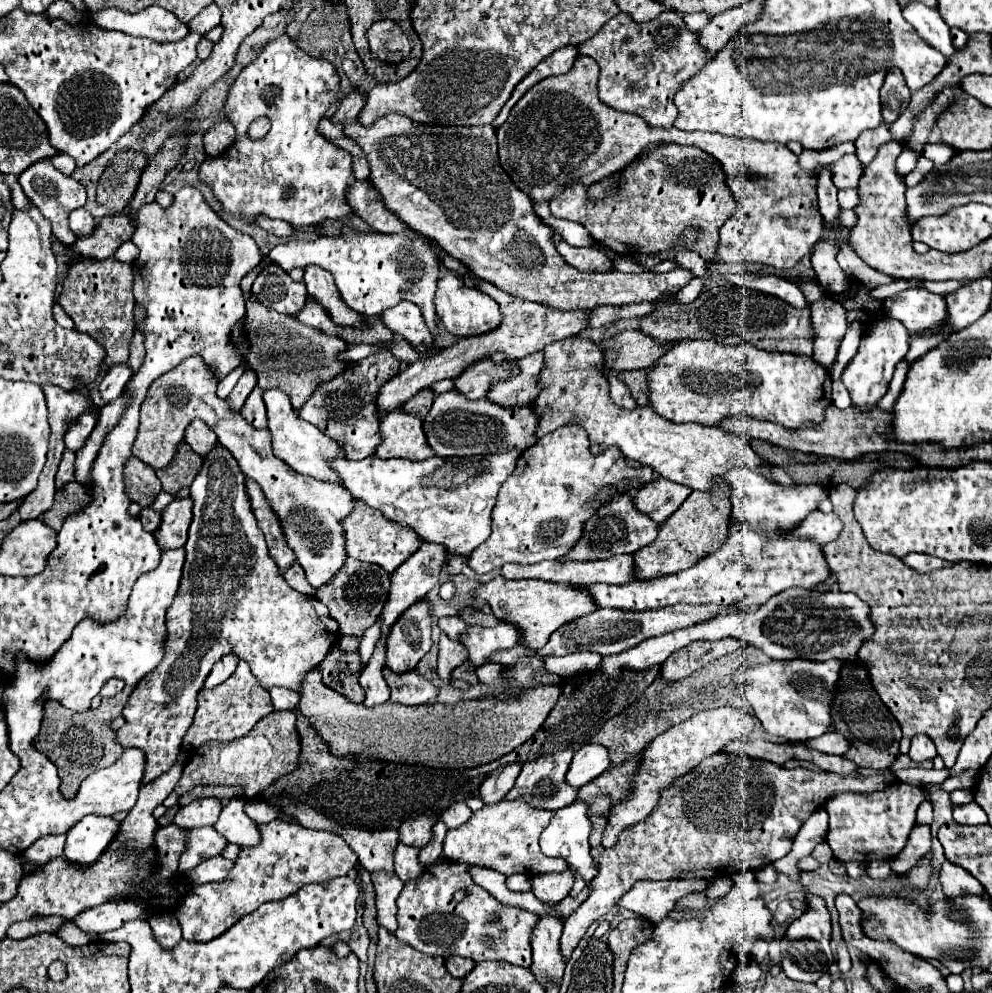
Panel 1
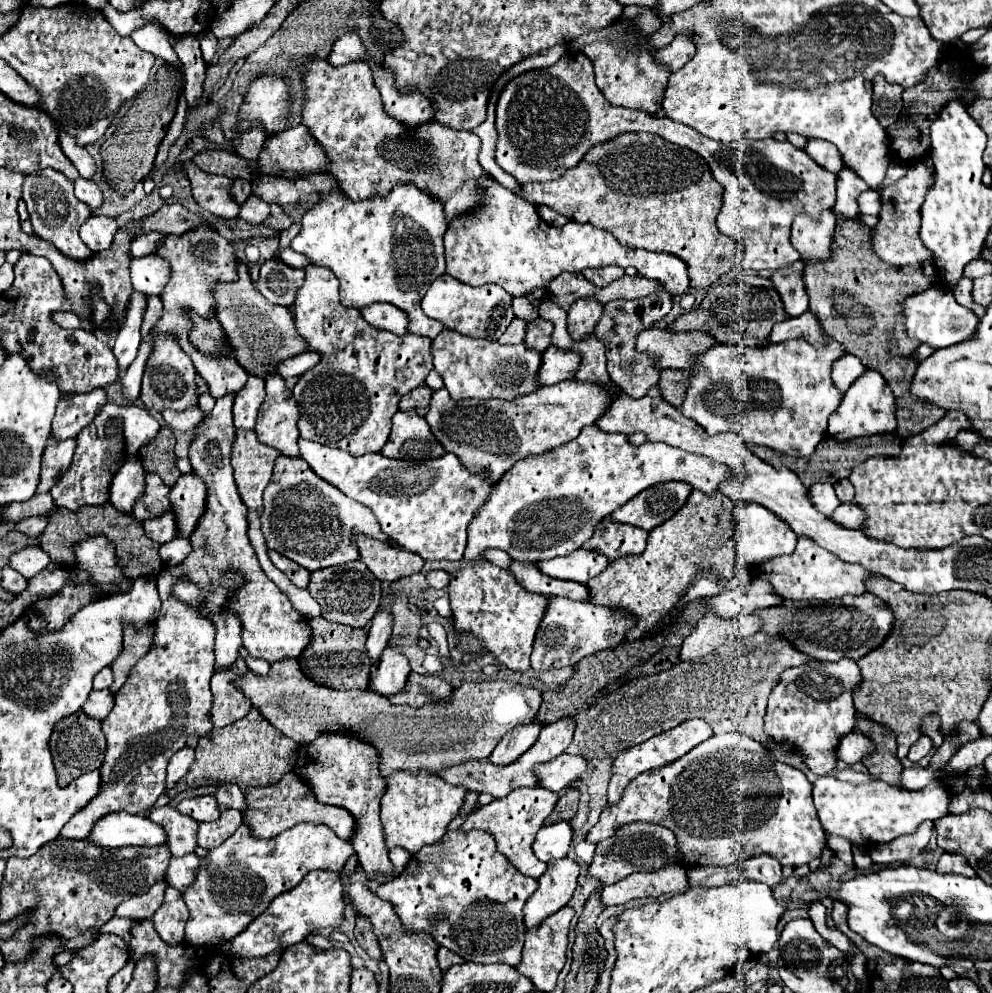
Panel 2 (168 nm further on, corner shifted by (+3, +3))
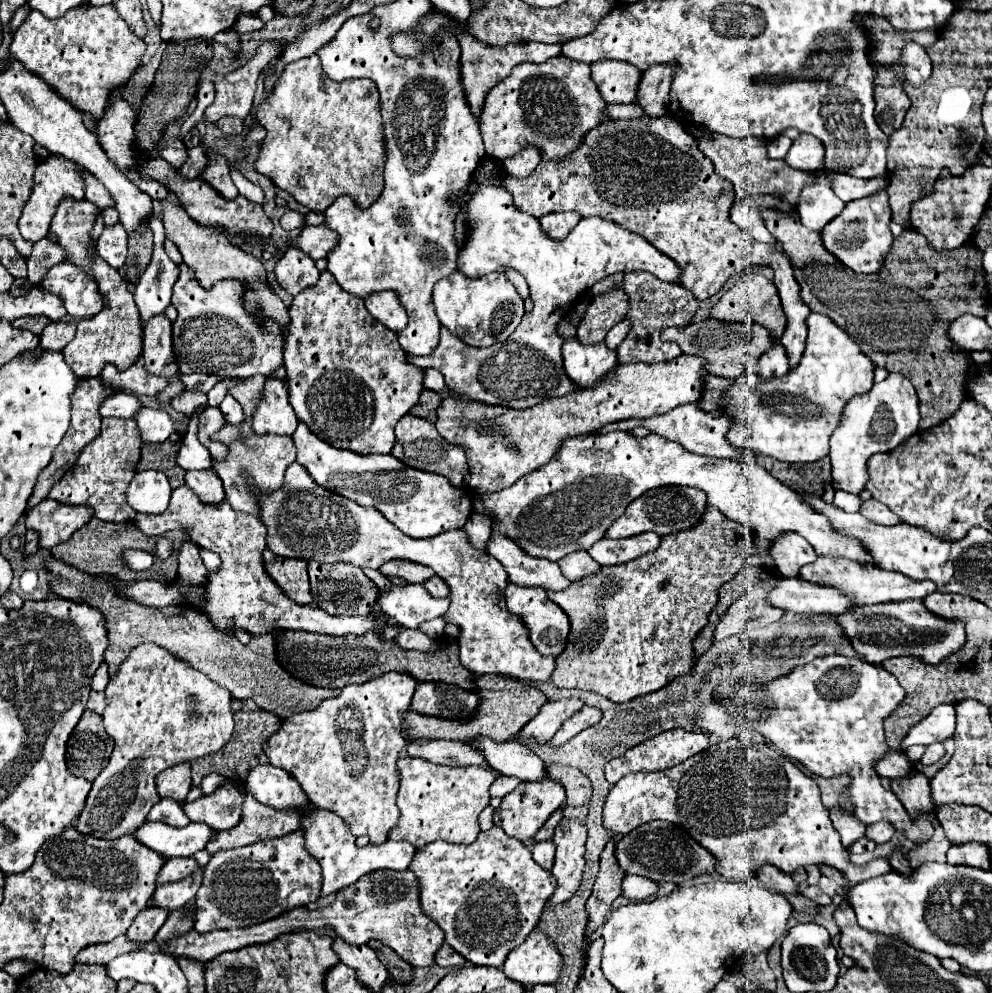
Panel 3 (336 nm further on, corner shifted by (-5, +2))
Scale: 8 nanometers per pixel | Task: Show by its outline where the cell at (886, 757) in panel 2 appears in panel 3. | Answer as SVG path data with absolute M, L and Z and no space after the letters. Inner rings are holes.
M914 770L902 780L892 780L892 790L900 798L912 820L918 820L922 814L930 814L934 810L930 798L930 784L922 772Z

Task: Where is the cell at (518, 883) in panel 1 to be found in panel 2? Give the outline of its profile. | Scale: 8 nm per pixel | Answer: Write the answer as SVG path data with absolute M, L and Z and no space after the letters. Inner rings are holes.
M450 831L432 847L428 845L412 855L408 867L396 879L376 887L376 895L392 903L406 933L424 931L432 935L438 945L458 953L466 961L508 963L516 967L524 947L522 907L536 889L538 881L516 871L516 867L512 867L512 863L496 849L494 839L486 831Z

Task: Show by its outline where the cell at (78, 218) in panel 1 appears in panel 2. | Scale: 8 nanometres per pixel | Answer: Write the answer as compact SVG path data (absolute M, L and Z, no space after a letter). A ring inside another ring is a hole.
M92 215L80 225L80 239L92 249L92 251L102 251L108 249L114 233L118 231L118 223L112 217L102 217L102 215Z

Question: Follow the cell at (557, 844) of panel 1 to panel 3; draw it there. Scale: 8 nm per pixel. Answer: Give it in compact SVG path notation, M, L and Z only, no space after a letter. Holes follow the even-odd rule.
M552 840L548 842L538 842L532 846L532 858L536 864L540 864L544 870L550 870L554 864L554 844Z

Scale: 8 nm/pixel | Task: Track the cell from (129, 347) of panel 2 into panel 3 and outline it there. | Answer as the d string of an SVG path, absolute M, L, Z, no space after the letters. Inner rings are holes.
M153 216L149 226L153 232L152 260L134 288L134 300L138 304L142 324L150 316L164 312L172 298L172 284L180 274L178 264L174 264L164 251L165 230L161 220Z

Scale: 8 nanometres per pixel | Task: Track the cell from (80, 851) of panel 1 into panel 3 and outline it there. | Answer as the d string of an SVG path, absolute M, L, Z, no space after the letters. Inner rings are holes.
M144 822L134 832L134 836L138 838L138 842L162 854L164 858L172 856L188 858L208 844L212 830L206 824L196 824L196 822L190 822L184 828L172 828L160 822Z

